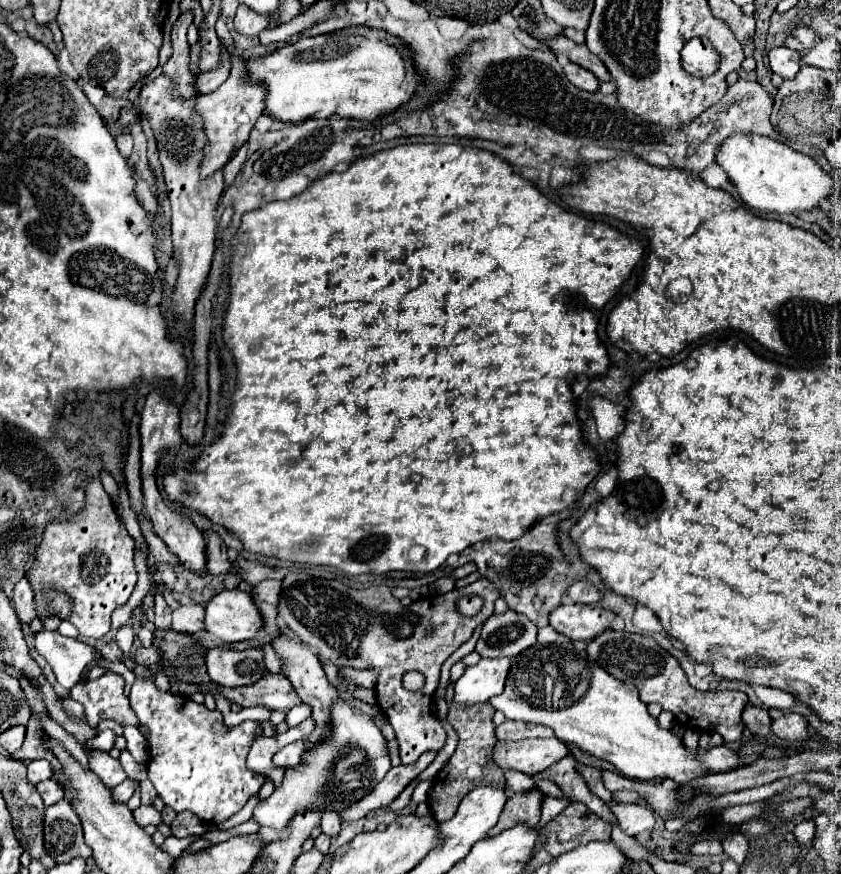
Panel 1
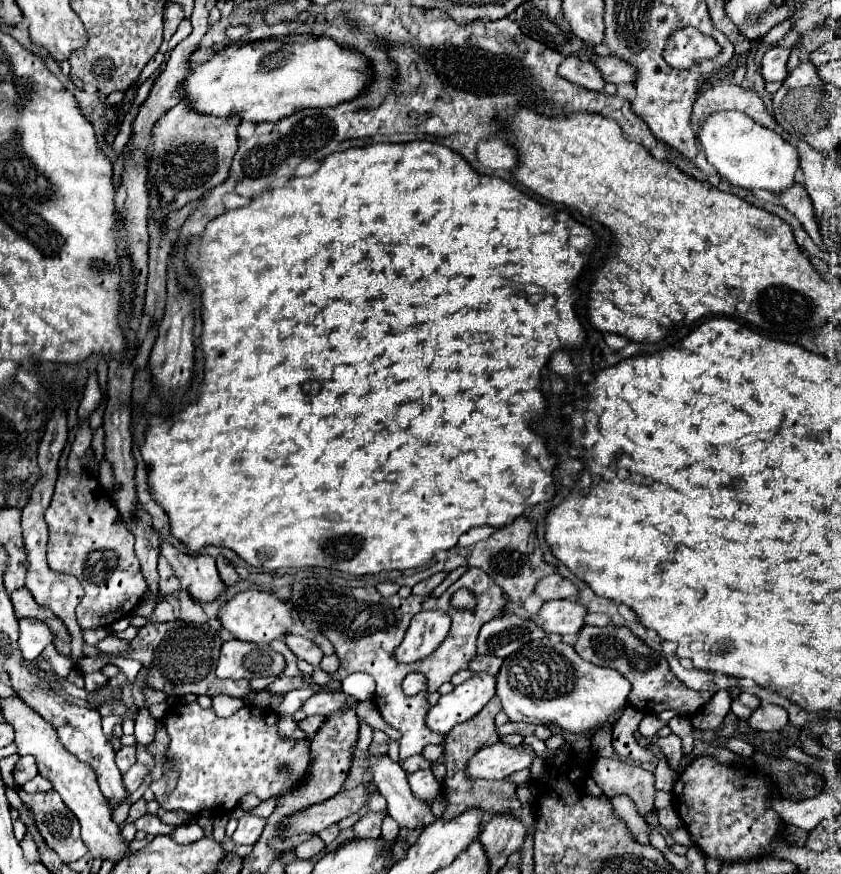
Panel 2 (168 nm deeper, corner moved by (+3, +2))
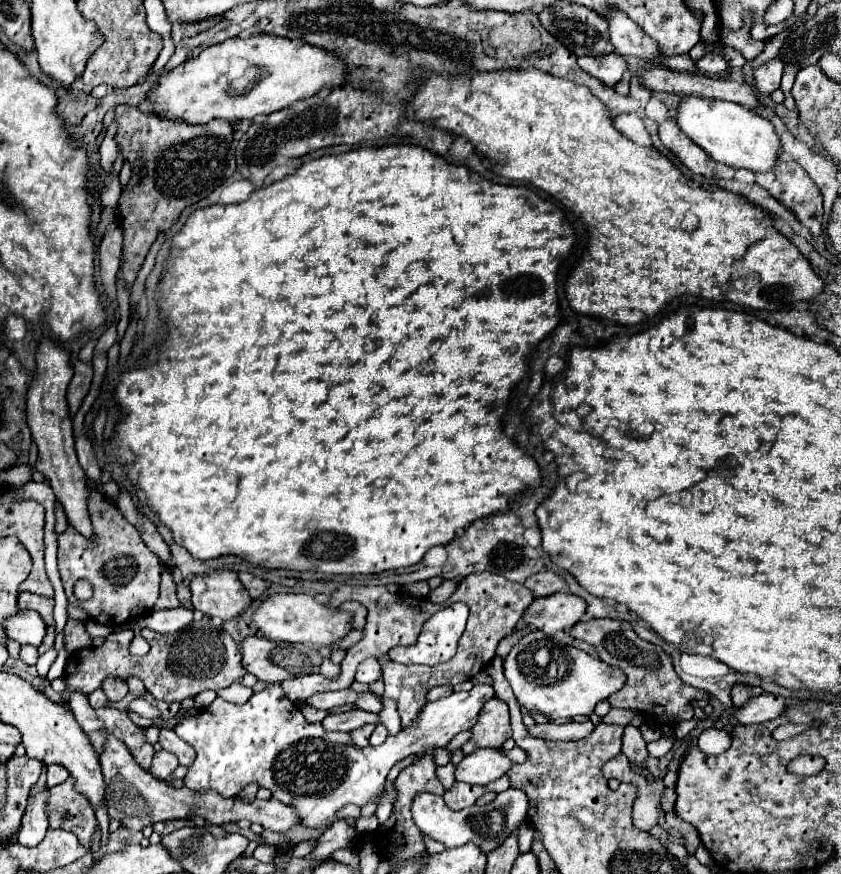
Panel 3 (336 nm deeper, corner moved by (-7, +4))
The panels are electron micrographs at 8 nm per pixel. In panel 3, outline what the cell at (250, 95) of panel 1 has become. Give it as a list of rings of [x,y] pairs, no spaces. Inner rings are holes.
[[[120,104],[115,107],[115,121],[119,123],[115,141],[123,157],[131,161],[133,169],[137,167],[137,159],[143,159],[143,179],[133,173],[119,201],[125,259],[121,267],[127,287],[131,287],[157,235],[169,231],[185,207],[205,199],[235,173],[235,147],[231,147],[233,127],[225,119],[215,119],[207,125],[189,125]]]

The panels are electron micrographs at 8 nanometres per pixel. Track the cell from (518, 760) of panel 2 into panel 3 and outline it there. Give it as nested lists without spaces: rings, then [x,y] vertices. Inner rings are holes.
[[[477,749],[457,765],[455,779],[471,785],[487,785],[507,775],[513,765],[515,763],[505,755],[503,749]]]

